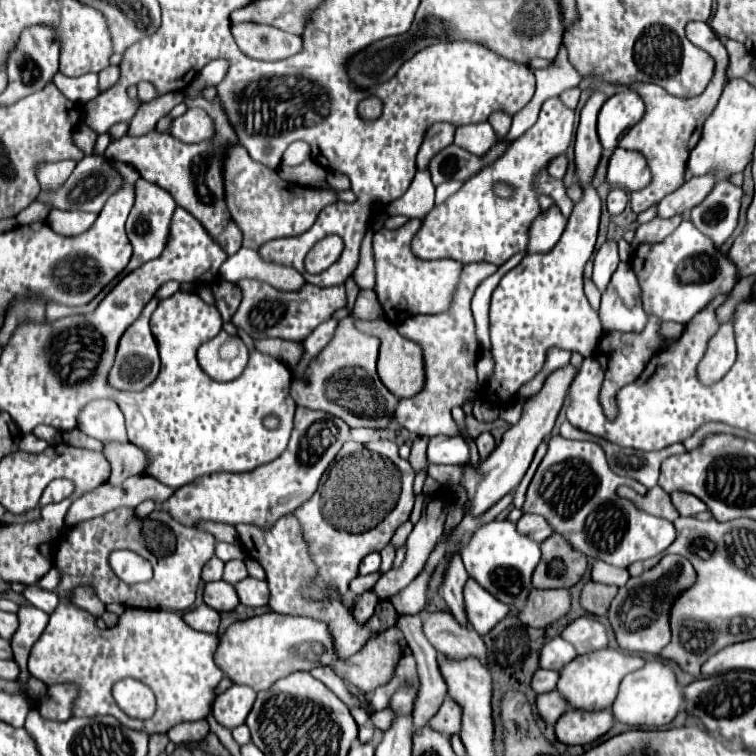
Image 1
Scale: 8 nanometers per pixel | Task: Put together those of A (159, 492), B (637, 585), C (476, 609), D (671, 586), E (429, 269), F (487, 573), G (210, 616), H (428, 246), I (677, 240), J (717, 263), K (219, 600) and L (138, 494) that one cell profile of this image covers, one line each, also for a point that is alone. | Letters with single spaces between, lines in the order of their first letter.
A L
B D
C
E
F
G
H
I J
K

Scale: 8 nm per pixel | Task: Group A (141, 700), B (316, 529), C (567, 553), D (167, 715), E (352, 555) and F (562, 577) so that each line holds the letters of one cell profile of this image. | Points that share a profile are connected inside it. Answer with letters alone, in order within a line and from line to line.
A
B E
C F
D

